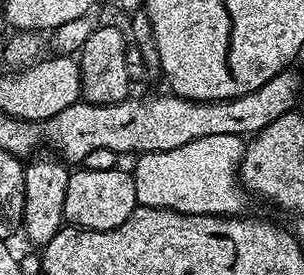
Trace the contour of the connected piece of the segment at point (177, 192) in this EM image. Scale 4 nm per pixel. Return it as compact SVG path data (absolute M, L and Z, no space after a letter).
M210 134L210 138L186 142L186 146L178 146L178 150L143 153L137 159L140 161L134 167L132 178L137 205L141 208L173 208L186 214L237 215L243 209L240 207L245 196L238 183L245 147L245 141L234 134Z

